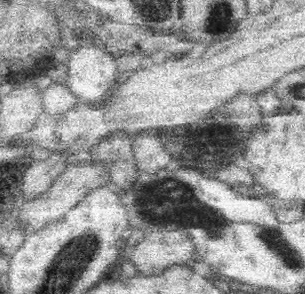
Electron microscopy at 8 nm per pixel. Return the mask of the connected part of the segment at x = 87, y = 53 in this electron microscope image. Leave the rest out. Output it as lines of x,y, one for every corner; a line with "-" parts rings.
80,38
77,49
64,52
67,54
67,83
77,99
95,101
111,89
118,63
115,63
115,56
110,49

